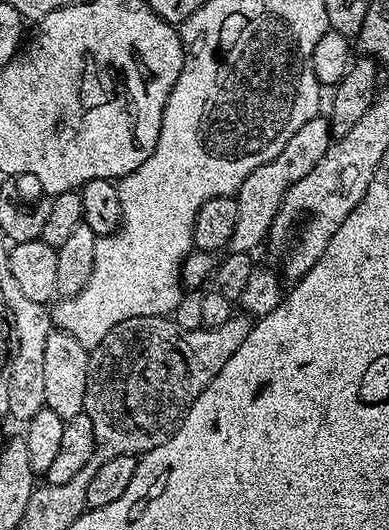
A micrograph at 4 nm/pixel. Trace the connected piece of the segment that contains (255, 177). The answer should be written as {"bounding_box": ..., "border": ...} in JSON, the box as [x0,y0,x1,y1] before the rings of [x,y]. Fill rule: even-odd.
{"bounding_box":[229,114,333,253],"border":[[[323,114],[317,115],[309,122],[305,122],[305,126],[301,126],[301,130],[297,130],[297,134],[293,134],[293,138],[289,138],[289,142],[285,142],[285,146],[281,150],[281,154],[277,154],[277,158],[257,166],[257,170],[253,170],[253,174],[249,174],[249,178],[245,178],[245,182],[237,193],[239,202],[237,230],[233,230],[233,238],[229,245],[230,251],[254,253],[255,247],[262,240],[264,243],[270,237],[273,218],[277,214],[285,194],[293,185],[301,182],[301,178],[305,178],[305,174],[309,174],[309,170],[313,170],[313,166],[317,166],[317,162],[321,162],[325,150],[329,150],[332,143],[333,137],[328,117]]]}

